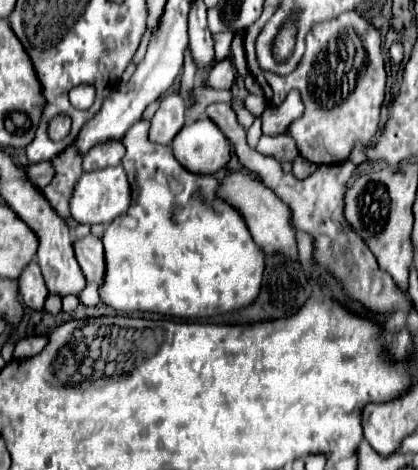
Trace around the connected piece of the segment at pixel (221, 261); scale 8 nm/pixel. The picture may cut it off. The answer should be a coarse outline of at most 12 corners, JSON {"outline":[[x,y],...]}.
{"outline":[[126,132],[130,210],[102,302],[210,318],[250,306],[264,252],[242,214]]}

